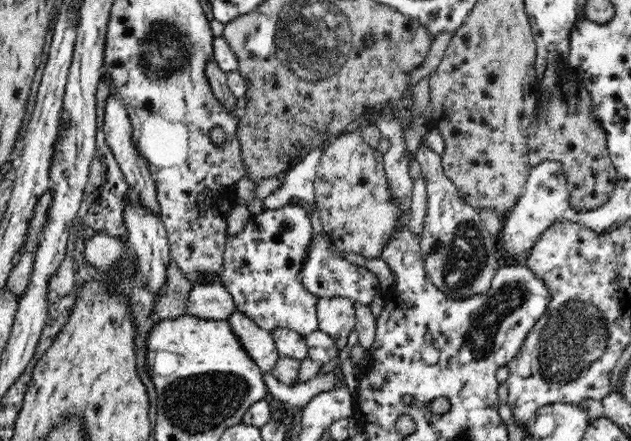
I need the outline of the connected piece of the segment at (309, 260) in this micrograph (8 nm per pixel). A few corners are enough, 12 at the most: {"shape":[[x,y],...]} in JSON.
{"shape":[[313,235],[298,279],[310,295],[370,305],[381,286]]}

